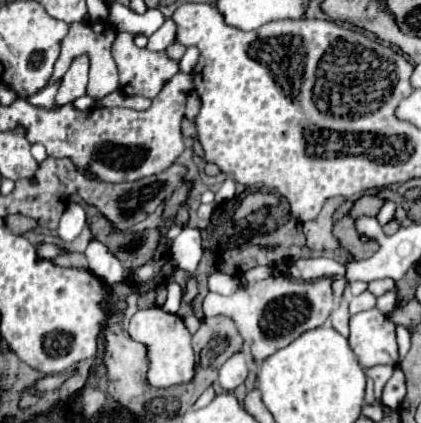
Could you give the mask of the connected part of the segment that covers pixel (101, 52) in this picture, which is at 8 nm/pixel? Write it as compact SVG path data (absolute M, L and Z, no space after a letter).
M82 23L82 25L70 25L70 33L64 37L62 41L62 51L60 51L60 57L54 65L54 73L52 73L52 79L50 83L56 83L64 77L64 73L68 71L70 63L80 57L80 55L88 55L90 59L90 81L88 81L88 95L92 99L102 99L106 95L110 95L112 91L118 89L118 79L116 79L116 65L114 65L114 59L110 55L110 47L112 47L112 41L114 41L114 27L110 23Z

